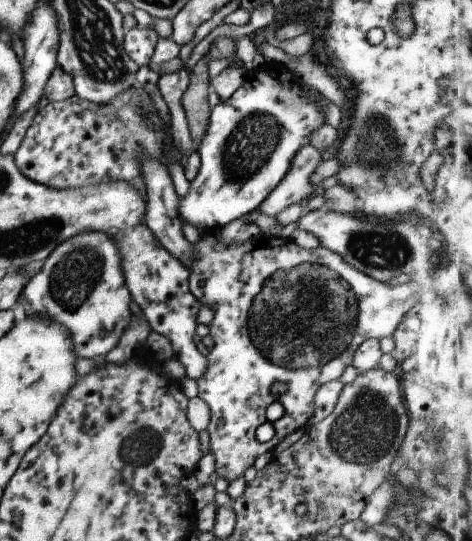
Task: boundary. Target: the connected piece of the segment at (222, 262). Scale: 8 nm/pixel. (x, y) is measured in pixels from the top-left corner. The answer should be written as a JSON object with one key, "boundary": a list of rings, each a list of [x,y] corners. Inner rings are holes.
{"boundary":[[[220,229],[216,231],[199,230],[200,240],[194,244],[194,250],[196,250],[196,258],[192,260],[190,264],[191,273],[189,274],[189,288],[192,294],[199,299],[202,305],[210,306],[214,310],[214,319],[210,322],[210,338],[214,342],[214,346],[209,350],[207,359],[207,368],[200,379],[196,379],[198,383],[198,397],[202,398],[208,404],[211,411],[211,418],[207,427],[208,434],[210,435],[210,452],[215,459],[215,472],[221,477],[230,481],[237,477],[242,477],[246,473],[246,469],[253,466],[254,460],[260,456],[271,451],[278,445],[287,435],[298,431],[299,429],[305,429],[308,422],[315,414],[315,397],[318,390],[326,385],[328,382],[338,381],[342,376],[345,369],[352,365],[354,353],[357,348],[368,339],[381,339],[382,337],[393,336],[398,324],[402,322],[402,318],[406,315],[406,312],[413,308],[418,300],[418,295],[414,290],[416,285],[399,285],[391,286],[389,283],[378,282],[362,272],[358,272],[350,263],[347,263],[339,254],[332,252],[332,250],[320,245],[314,250],[306,250],[298,246],[291,239],[271,237],[261,233],[260,235],[248,238],[246,242],[240,242],[240,244],[230,244],[226,246],[224,242],[220,242]],[[275,382],[281,382],[288,385],[288,390],[280,396],[275,396],[272,393],[272,384]],[[274,401],[279,401],[284,407],[284,416],[272,423],[276,434],[272,440],[261,444],[256,439],[256,430],[259,426],[268,422],[266,418],[266,409]]]}

